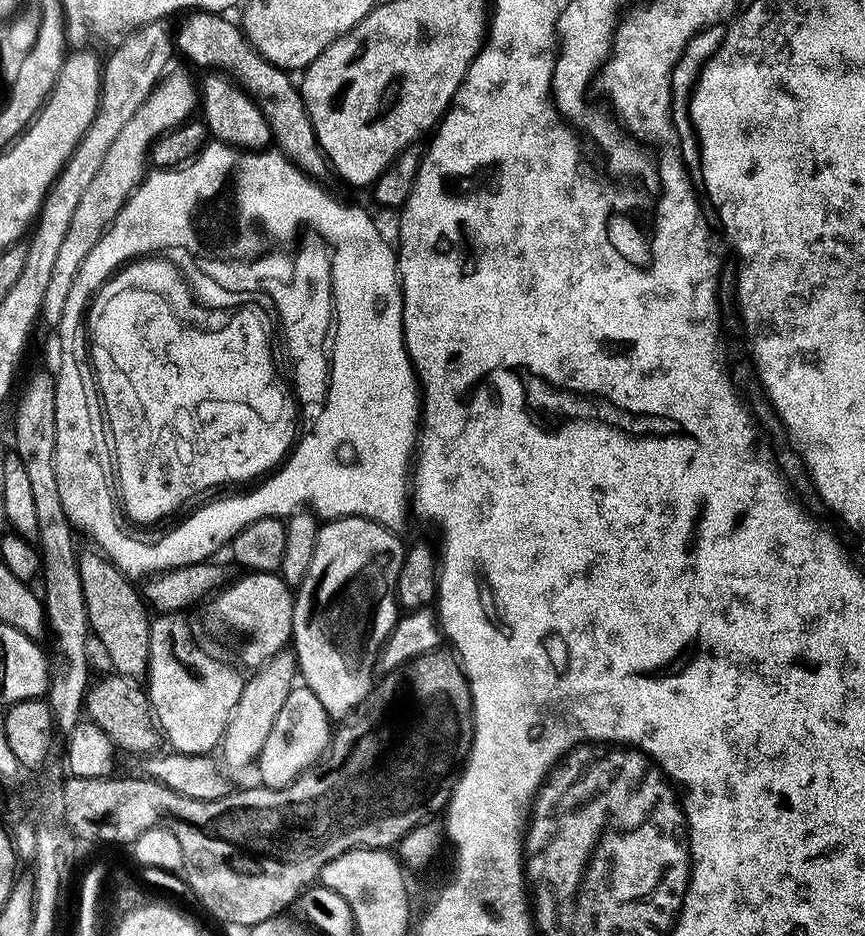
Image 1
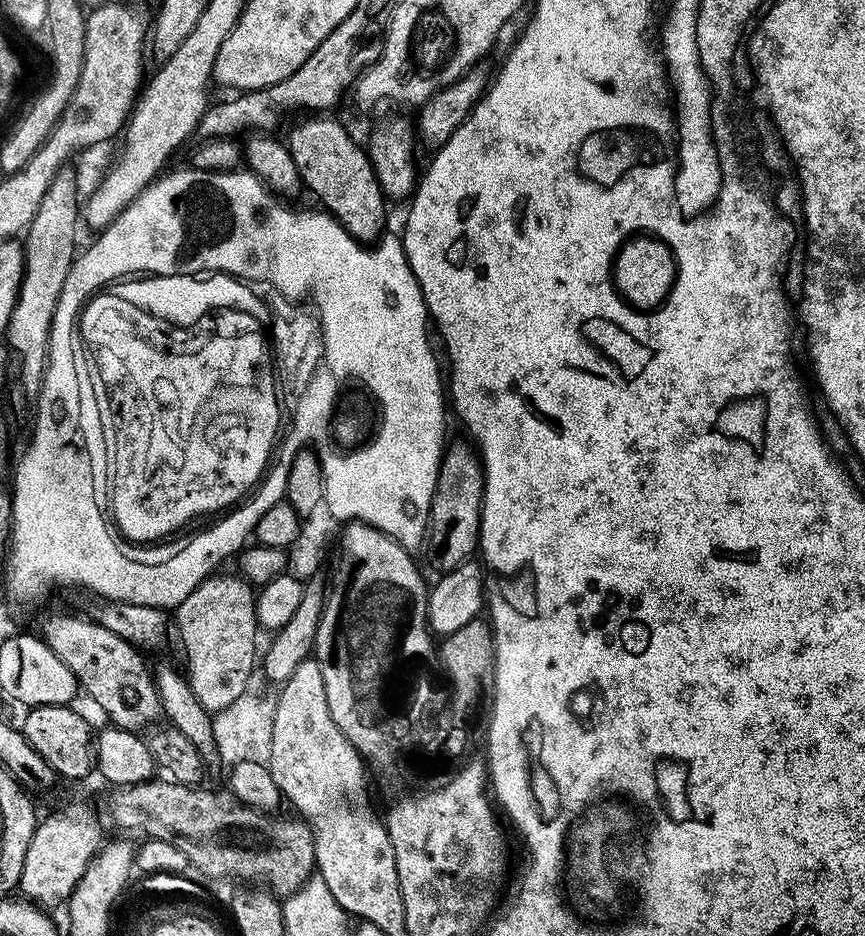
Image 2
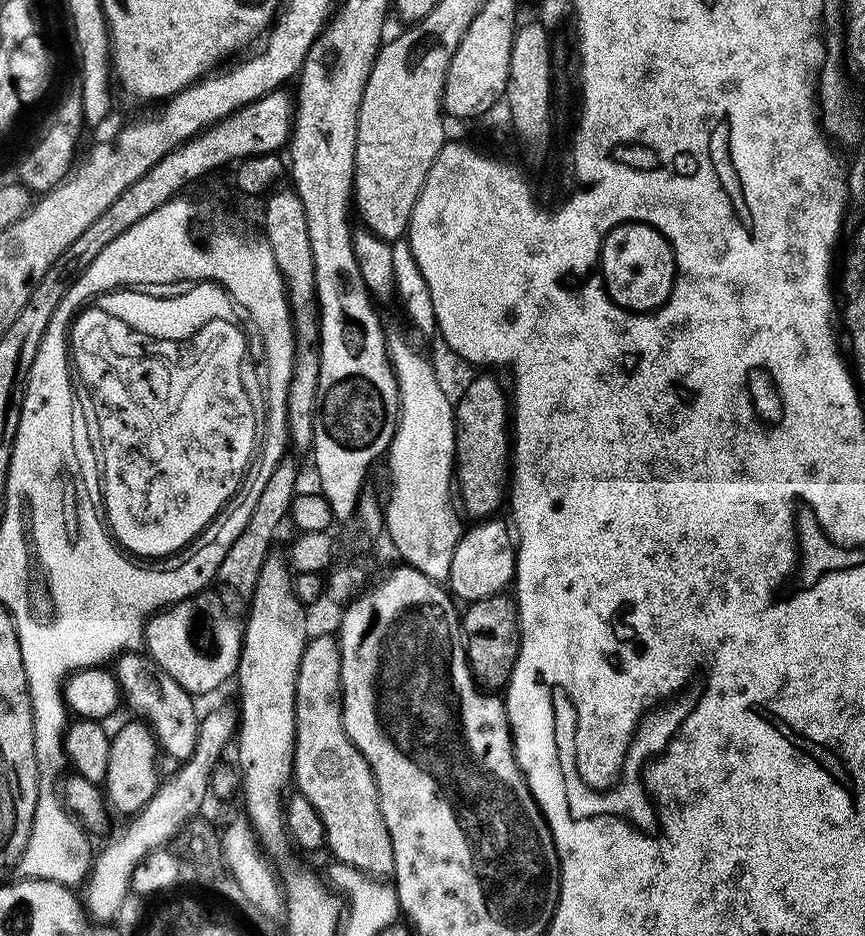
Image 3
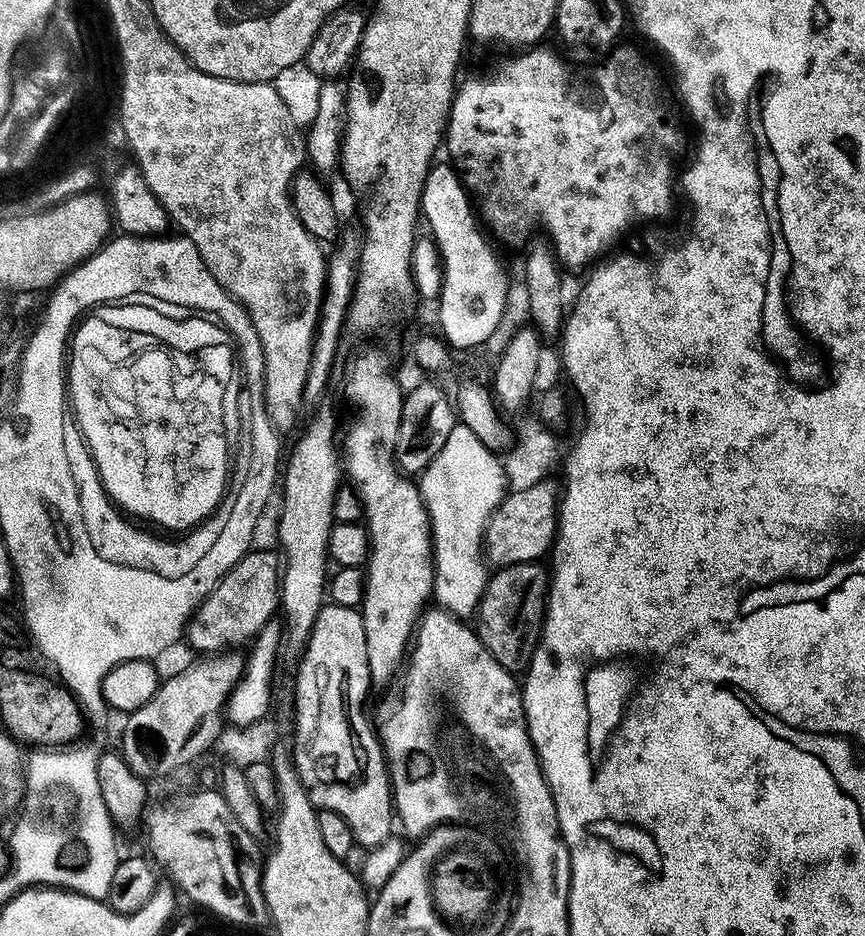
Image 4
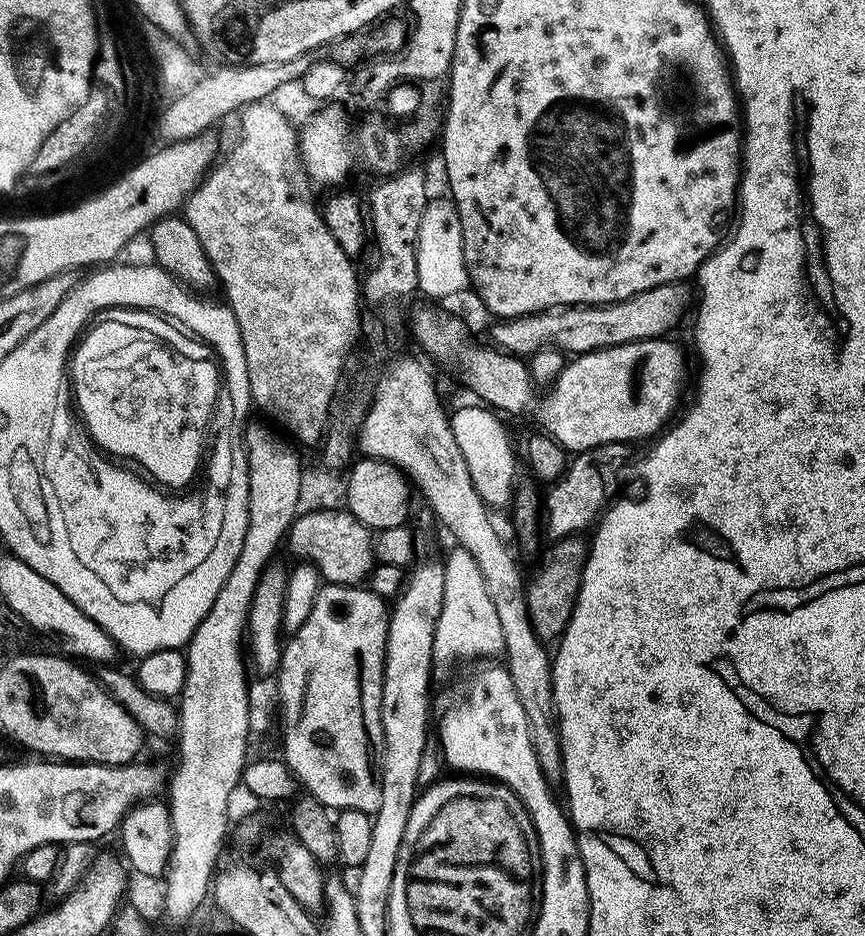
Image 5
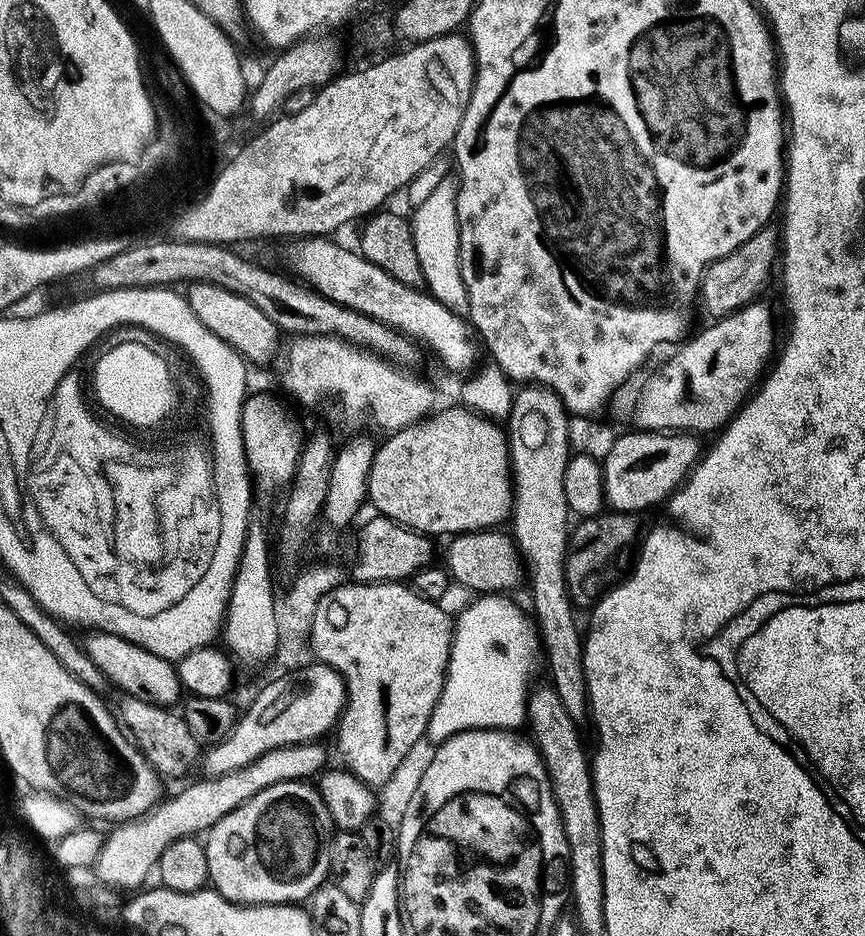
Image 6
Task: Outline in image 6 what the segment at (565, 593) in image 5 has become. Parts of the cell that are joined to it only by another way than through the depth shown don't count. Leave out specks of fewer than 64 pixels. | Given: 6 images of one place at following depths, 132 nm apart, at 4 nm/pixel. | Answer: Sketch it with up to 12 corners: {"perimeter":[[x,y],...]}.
{"perimeter":[[630,512],[585,516],[568,533],[564,583],[591,605],[592,579],[641,531]]}

